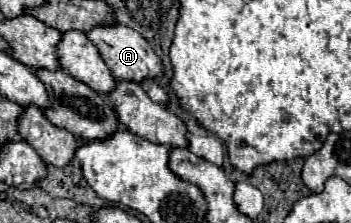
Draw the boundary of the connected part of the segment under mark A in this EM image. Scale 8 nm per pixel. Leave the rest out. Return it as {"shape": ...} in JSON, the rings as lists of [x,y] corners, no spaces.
{"shape":[[[104,24],[104,26],[94,26],[94,28],[86,30],[84,34],[98,48],[102,60],[106,62],[106,66],[114,78],[140,82],[144,78],[156,78],[162,74],[160,58],[154,54],[150,44],[142,36],[138,36],[138,32],[134,32],[132,28],[126,28],[124,24]]]}

